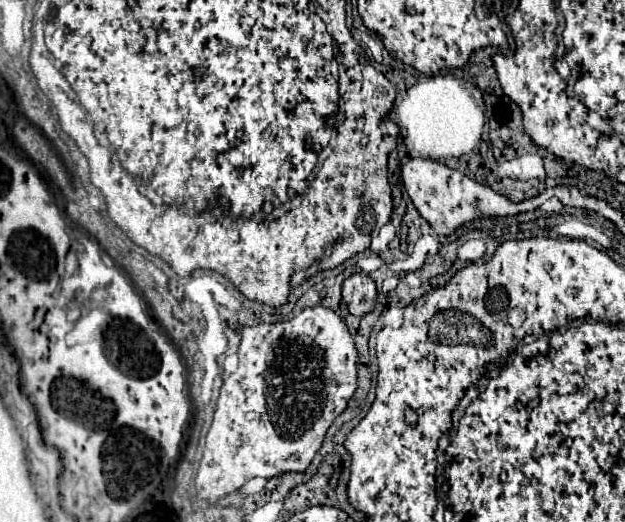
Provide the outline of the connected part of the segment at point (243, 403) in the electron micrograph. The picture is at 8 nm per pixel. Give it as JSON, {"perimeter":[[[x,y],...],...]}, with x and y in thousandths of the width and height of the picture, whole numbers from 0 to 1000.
{"perimeter":[[[520,586],[488,590],[459,617],[411,621],[386,632],[382,701],[357,728],[350,747],[341,812],[328,839],[325,877],[312,912],[315,954],[347,962],[376,943],[398,916],[437,916],[456,904],[488,904],[510,866],[520,828],[533,805],[555,782],[571,743],[571,667],[552,625],[552,613]]]}

